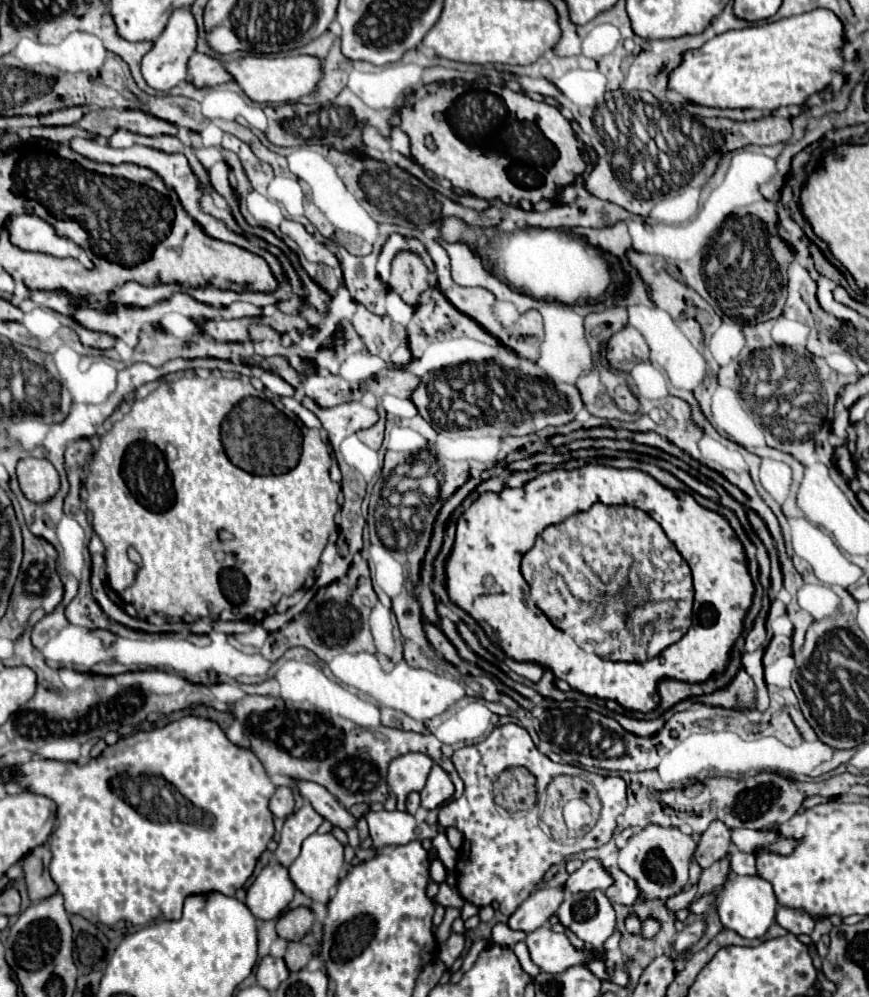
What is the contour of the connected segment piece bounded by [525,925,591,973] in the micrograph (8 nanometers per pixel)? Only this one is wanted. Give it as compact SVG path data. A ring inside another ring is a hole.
M541 925L527 933L525 943L529 947L531 961L545 973L559 973L591 959L587 951L575 951L563 933L551 931L551 925Z

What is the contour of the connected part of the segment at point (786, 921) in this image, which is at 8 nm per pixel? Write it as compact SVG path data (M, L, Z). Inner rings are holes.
M777 907L777 917L775 921L787 929L789 933L793 935L799 935L799 933L811 933L813 927L815 927L815 921L809 917L809 915L803 915L799 911L791 911L787 907Z

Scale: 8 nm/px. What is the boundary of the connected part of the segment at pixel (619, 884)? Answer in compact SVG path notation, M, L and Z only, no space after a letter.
M605 867L605 871L611 875L613 885L609 885L605 889L605 895L611 903L619 903L619 905L635 905L639 889L635 887L635 881L631 877L627 877L619 867Z

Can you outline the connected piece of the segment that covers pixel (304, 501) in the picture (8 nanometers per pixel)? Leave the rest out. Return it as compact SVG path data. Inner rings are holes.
M181 377L179 381L171 383L171 385L159 385L153 393L149 393L147 399L143 401L135 401L131 413L127 413L121 421L117 421L103 437L101 437L101 447L97 449L97 453L93 455L93 471L91 471L91 463L89 463L89 477L85 481L85 487L89 491L87 497L87 509L93 513L93 531L99 533L99 539L105 545L105 563L107 563L107 577L111 587L119 593L119 597L123 601L127 601L129 605L133 605L139 613L141 619L147 619L151 613L163 613L165 617L219 617L221 611L231 611L231 613L239 613L243 617L255 615L259 611L269 611L269 607L275 607L283 595L291 597L295 591L303 589L307 577L319 567L319 557L323 553L323 549L329 543L329 537L337 531L337 523L335 523L335 515L339 511L339 503L337 503L337 495L341 491L339 483L333 483L329 477L329 467L331 467L331 453L329 453L329 445L321 439L321 433L317 429L307 429L307 443L303 443L303 455L299 465L291 471L291 475L267 475L257 476L247 471L239 471L239 467L235 467L227 455L223 455L223 445L219 439L219 427L223 423L223 419L231 413L231 409L241 403L245 397L253 395L253 385L247 381L239 381L239 379L217 379L217 377L207 377L207 379L199 379L199 377ZM167 445L173 445L177 451L177 459L169 461L167 459ZM135 547L141 555L141 565L129 561L127 557L127 549Z

